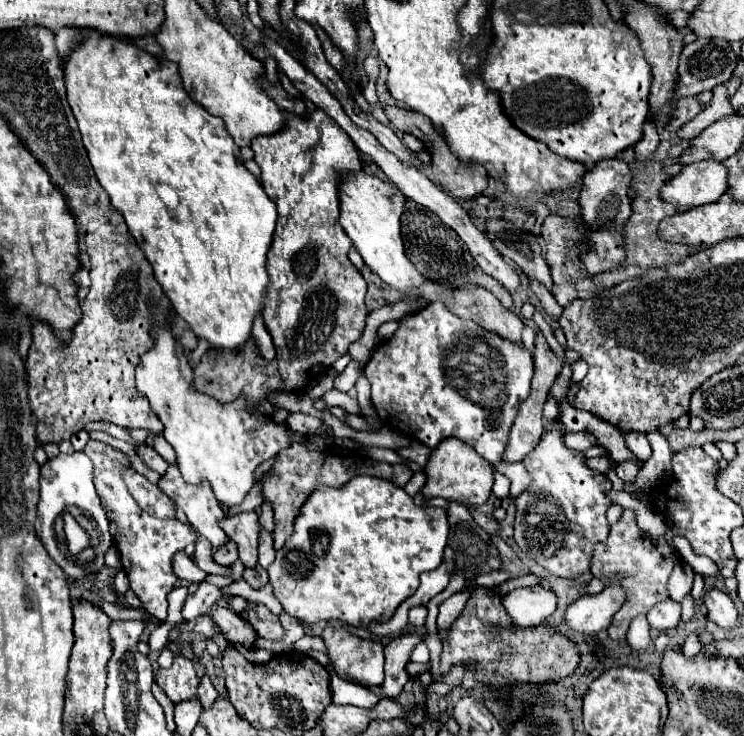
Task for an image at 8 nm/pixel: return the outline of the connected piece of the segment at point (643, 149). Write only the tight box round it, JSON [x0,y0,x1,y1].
[635,118,659,160]

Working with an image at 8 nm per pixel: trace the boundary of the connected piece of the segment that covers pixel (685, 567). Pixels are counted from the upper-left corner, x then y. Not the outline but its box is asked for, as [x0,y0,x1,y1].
[669,562,695,602]

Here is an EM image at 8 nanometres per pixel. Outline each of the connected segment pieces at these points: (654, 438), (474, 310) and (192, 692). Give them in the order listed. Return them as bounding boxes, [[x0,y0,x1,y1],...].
[[625,430,671,492],[421,280,525,344],[155,654,201,704]]

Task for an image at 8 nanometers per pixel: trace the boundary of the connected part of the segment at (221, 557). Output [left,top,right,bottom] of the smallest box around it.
[213,542,237,566]

